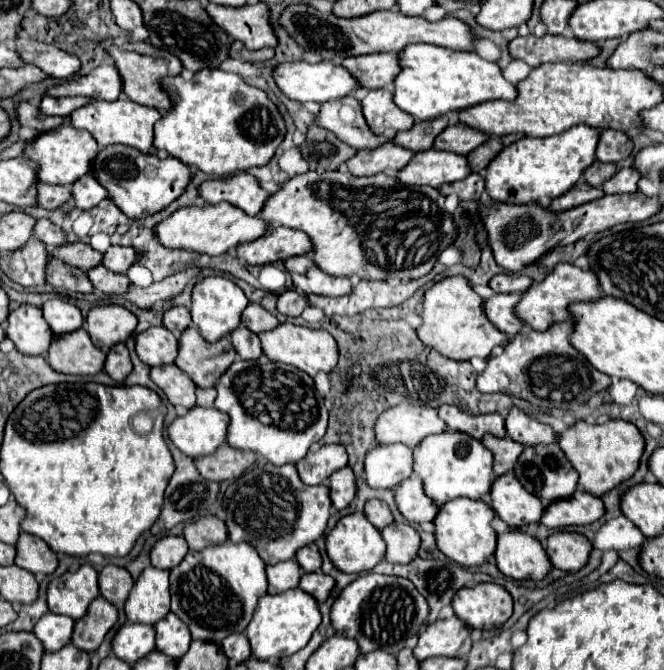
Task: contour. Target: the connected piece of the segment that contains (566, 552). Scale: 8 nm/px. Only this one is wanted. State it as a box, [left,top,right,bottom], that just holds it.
[546,532,592,572]

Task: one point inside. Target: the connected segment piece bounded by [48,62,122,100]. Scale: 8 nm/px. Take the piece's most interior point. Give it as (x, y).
(104, 83)

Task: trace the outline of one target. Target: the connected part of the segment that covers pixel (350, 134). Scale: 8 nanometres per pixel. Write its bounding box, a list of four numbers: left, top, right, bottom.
[316,96,392,150]

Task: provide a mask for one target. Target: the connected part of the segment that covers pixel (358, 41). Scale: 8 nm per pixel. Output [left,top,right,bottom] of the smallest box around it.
[280,4,474,60]

